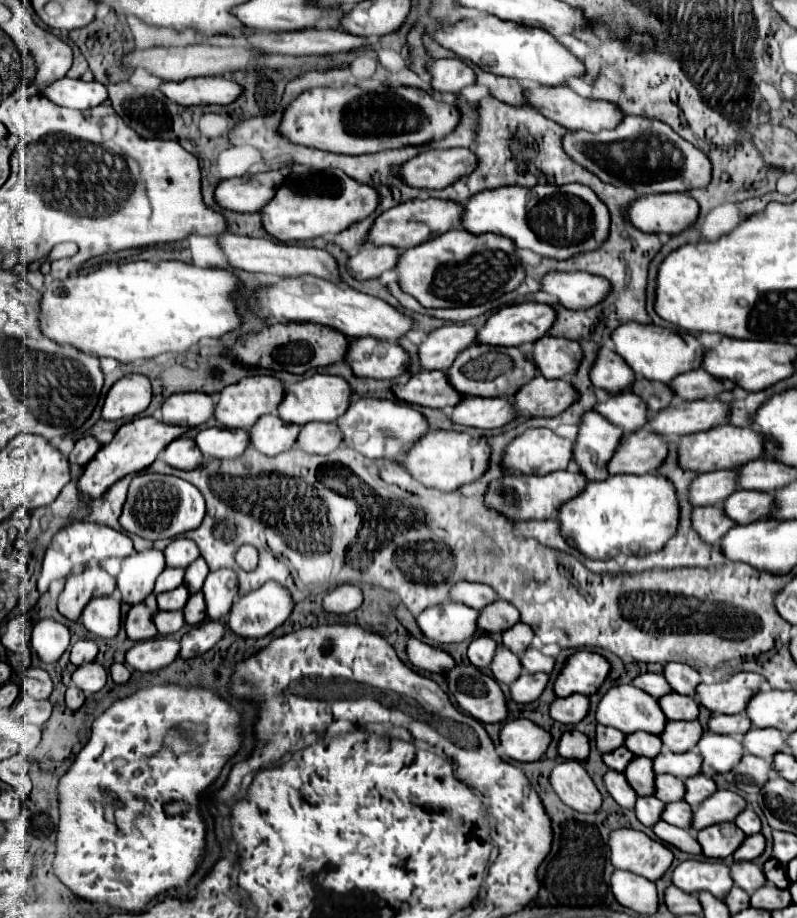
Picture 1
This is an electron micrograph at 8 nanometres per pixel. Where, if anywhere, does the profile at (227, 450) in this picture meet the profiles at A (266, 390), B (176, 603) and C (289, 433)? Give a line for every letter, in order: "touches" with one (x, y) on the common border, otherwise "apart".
A: touches (232, 428)
B: apart
C: touches (248, 437)

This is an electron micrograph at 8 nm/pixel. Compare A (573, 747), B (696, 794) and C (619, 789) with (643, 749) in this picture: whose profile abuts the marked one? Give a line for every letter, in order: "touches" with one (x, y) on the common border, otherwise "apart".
A: apart
B: apart
C: apart

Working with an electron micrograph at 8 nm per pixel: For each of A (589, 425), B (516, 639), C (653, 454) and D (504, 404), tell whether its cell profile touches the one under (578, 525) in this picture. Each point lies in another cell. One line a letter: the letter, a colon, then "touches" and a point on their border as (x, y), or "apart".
A: touches (598, 479)
B: apart
C: touches (630, 474)
D: apart

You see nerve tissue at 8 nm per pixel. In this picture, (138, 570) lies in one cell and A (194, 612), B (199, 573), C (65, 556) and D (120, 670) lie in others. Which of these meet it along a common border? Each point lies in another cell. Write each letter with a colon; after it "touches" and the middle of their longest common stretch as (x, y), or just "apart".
A: apart
B: apart
C: touches (120, 563)
D: apart

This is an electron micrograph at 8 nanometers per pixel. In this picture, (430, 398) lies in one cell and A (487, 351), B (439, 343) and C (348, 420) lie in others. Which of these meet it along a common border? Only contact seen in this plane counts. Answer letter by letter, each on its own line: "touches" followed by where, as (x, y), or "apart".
A: touches (452, 386)
B: touches (434, 369)
C: touches (405, 402)

